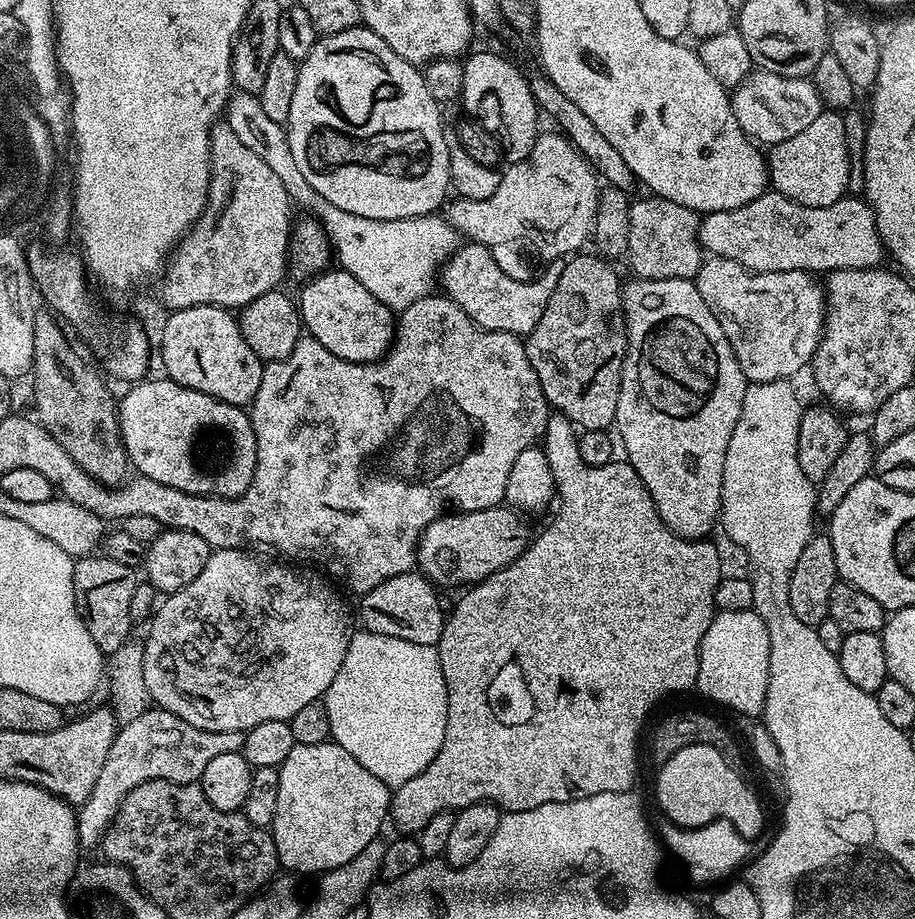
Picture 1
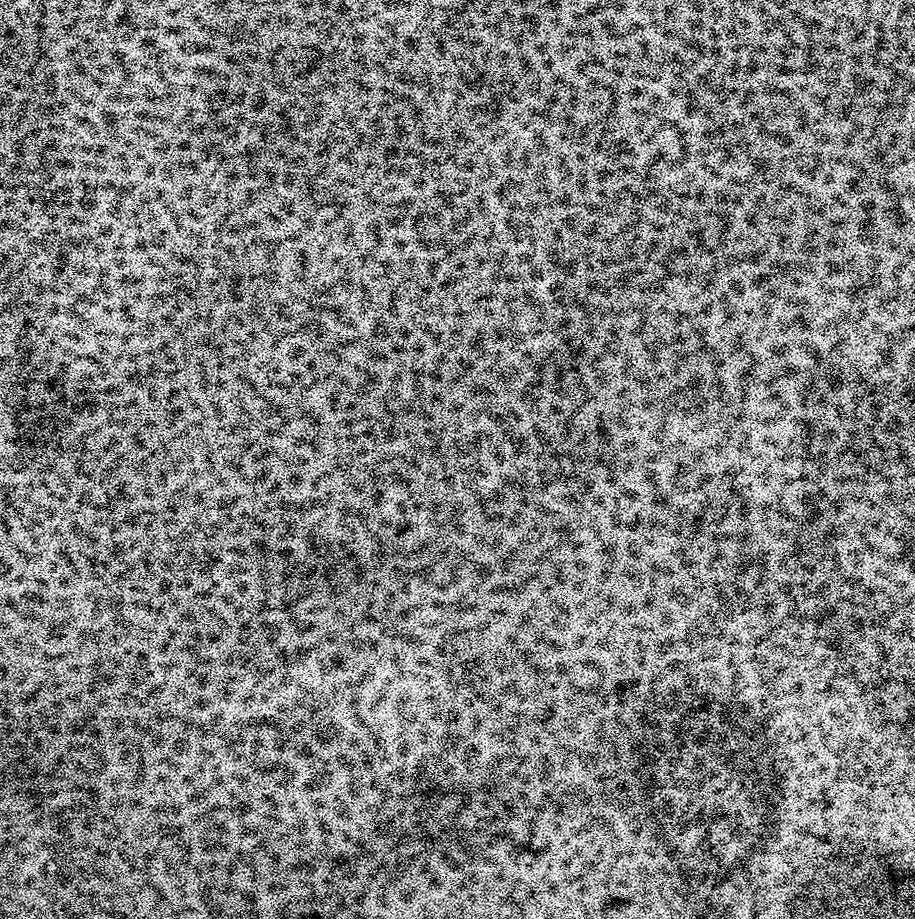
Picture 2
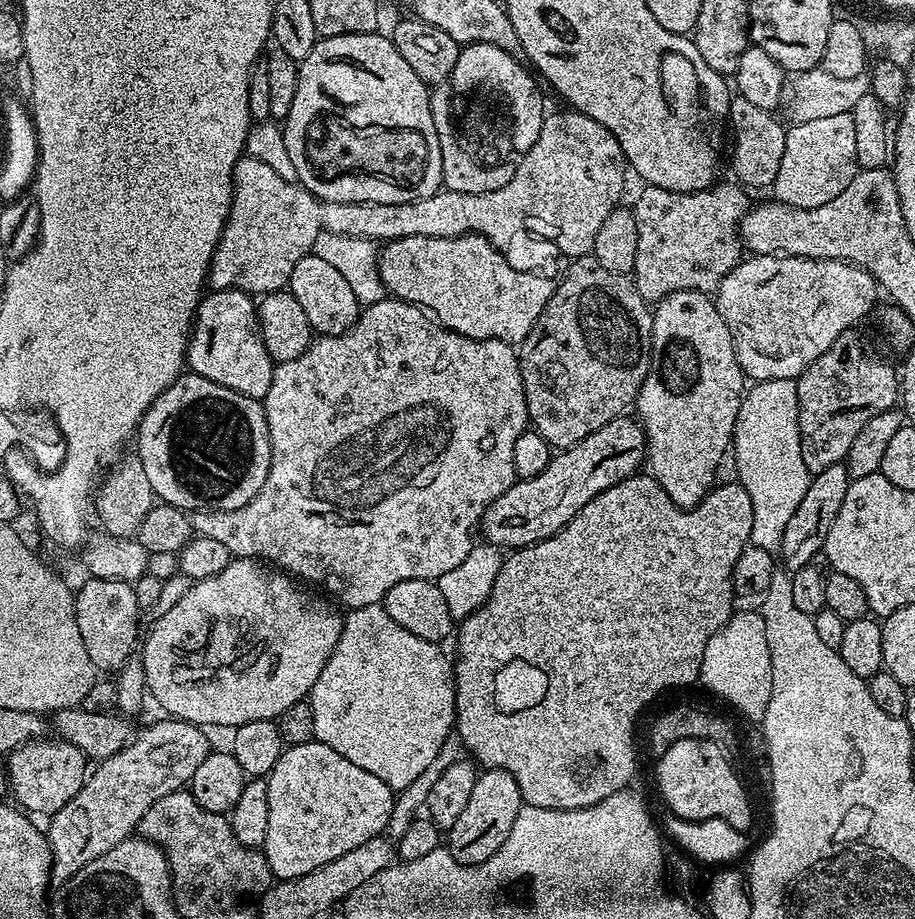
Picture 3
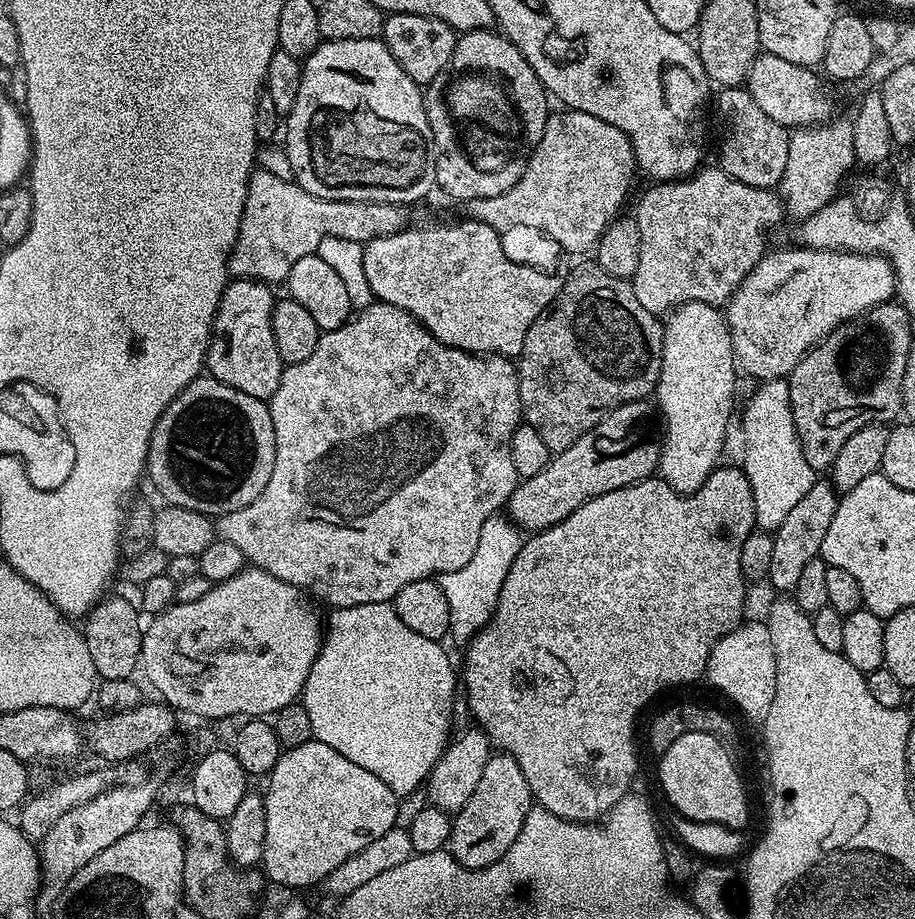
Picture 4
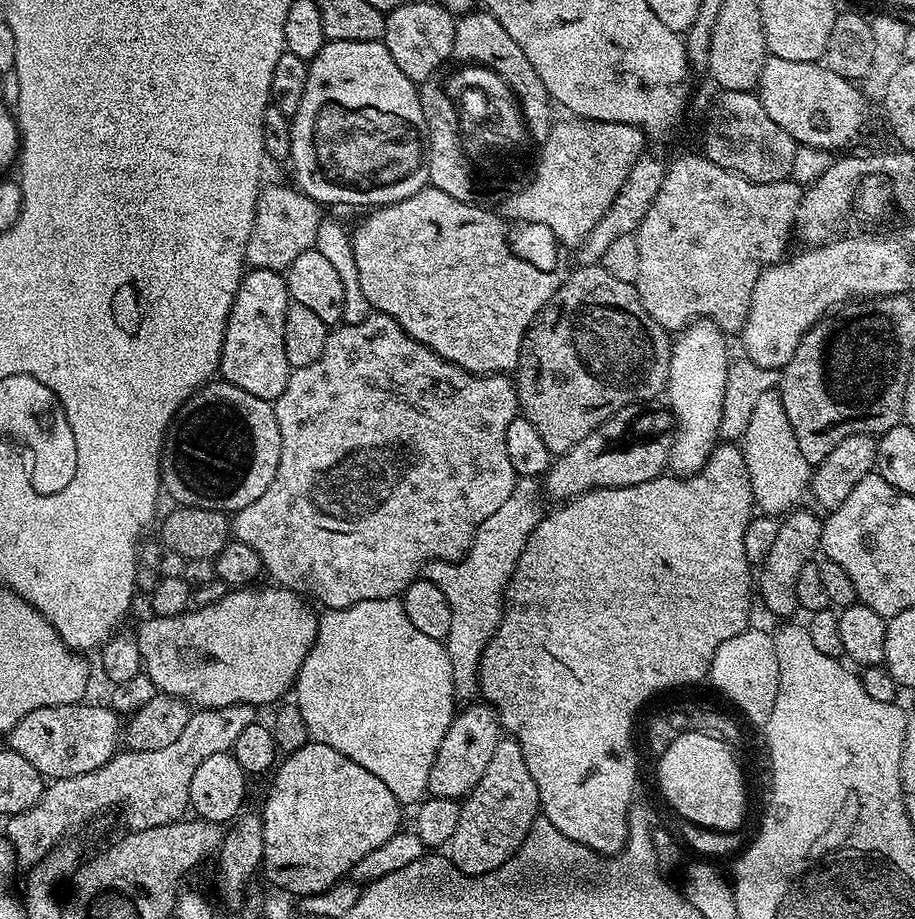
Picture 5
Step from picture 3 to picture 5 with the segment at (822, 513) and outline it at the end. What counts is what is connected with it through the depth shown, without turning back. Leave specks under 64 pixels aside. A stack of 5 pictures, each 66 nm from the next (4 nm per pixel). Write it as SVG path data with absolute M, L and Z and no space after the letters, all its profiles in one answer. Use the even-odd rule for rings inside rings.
M804 506L789 511L780 520L778 538L770 546L770 554L764 560L758 572L758 600L780 618L792 618L798 612L798 573L813 559L820 548L820 535L824 529L824 520L816 517L815 511L807 512Z

